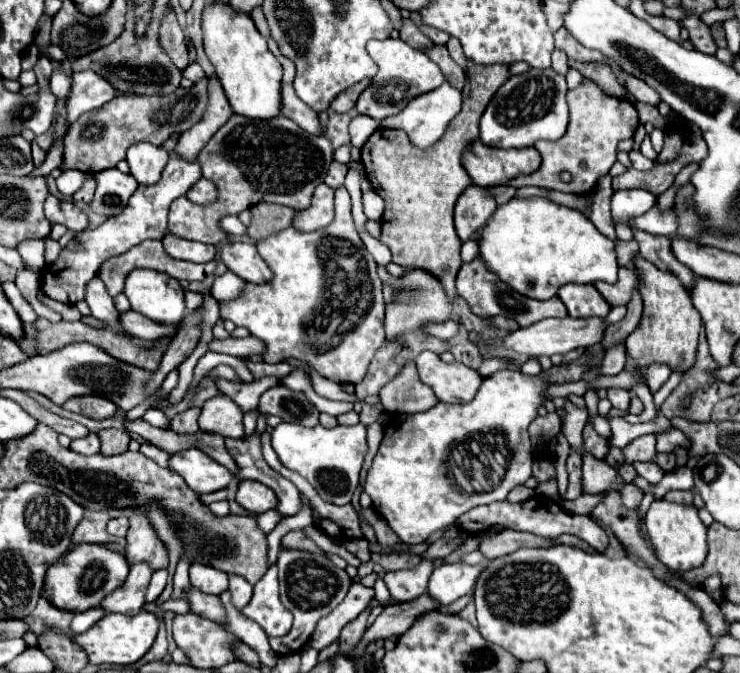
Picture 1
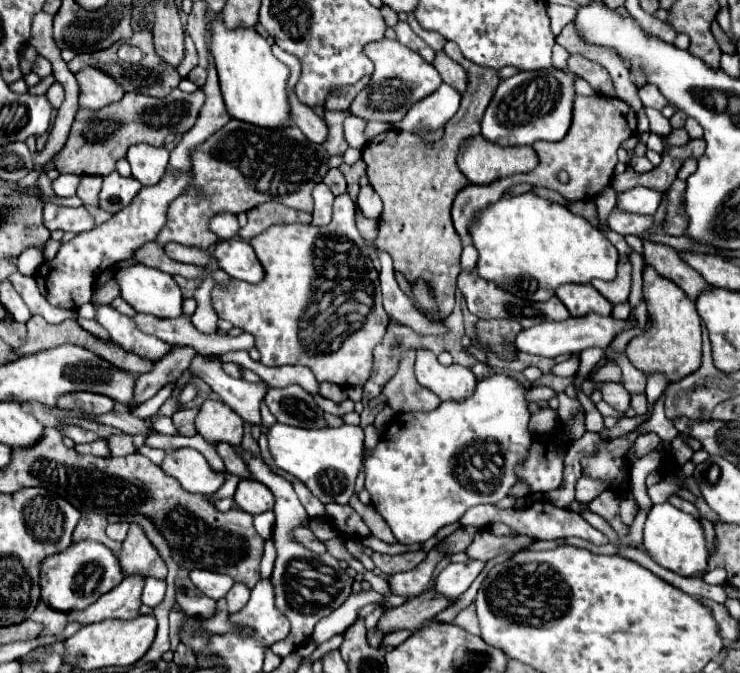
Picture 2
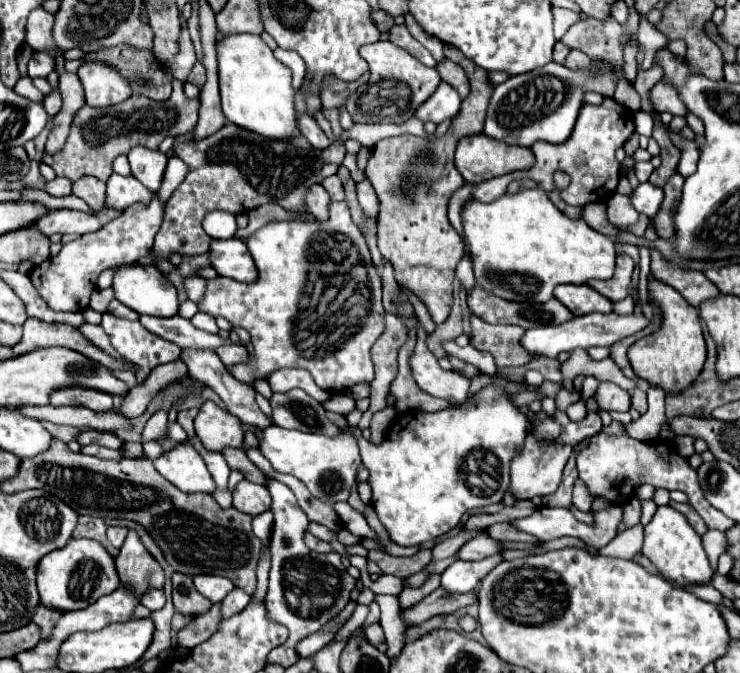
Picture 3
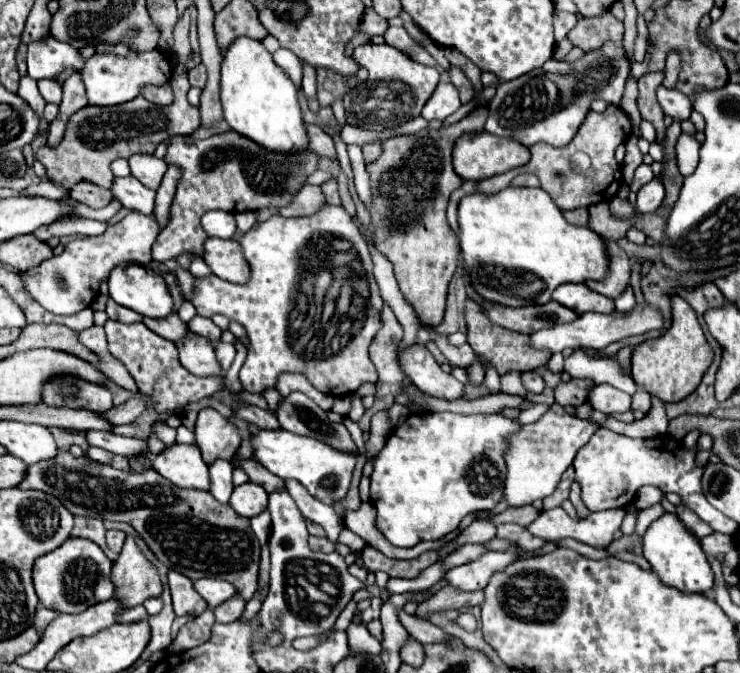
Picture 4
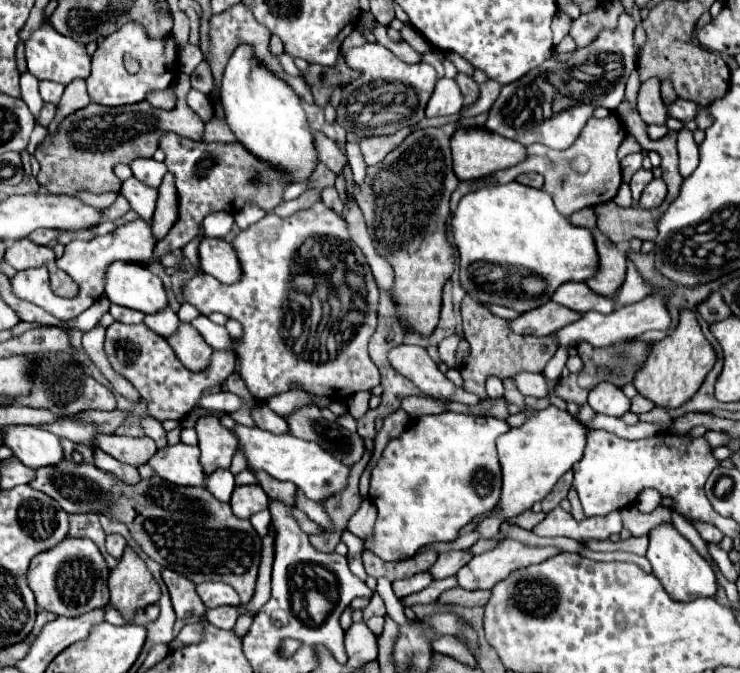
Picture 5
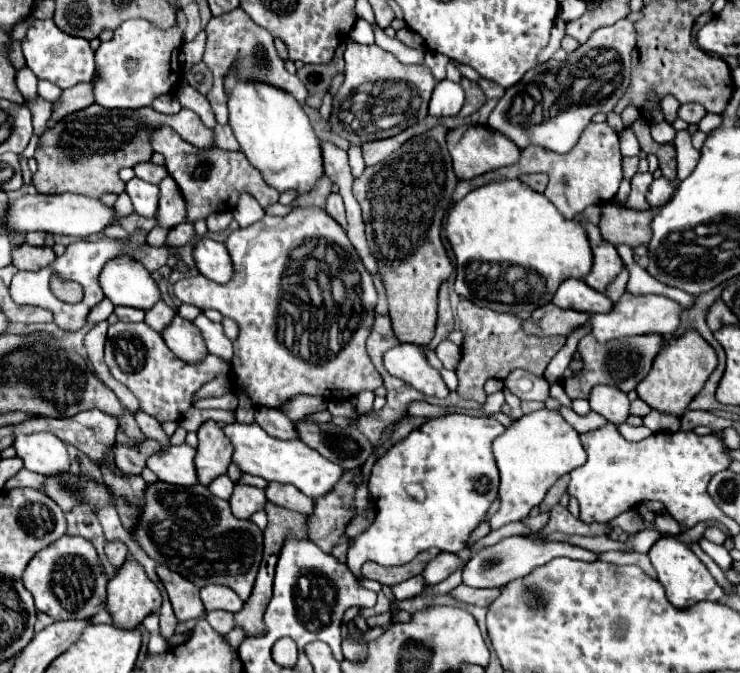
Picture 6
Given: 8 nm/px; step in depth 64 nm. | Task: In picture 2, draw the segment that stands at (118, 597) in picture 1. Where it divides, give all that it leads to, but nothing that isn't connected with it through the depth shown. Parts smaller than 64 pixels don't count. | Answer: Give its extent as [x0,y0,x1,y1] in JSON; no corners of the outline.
[68,574,146,624]

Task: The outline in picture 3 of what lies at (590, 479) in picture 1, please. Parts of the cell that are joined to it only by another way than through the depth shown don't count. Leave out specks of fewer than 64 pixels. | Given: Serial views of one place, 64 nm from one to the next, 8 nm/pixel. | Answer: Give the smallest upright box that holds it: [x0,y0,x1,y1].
[574,480,592,512]

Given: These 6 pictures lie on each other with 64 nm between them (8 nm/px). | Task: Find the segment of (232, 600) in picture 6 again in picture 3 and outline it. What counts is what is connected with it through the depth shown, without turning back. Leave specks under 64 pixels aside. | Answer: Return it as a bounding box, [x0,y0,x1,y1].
[194,576,234,602]

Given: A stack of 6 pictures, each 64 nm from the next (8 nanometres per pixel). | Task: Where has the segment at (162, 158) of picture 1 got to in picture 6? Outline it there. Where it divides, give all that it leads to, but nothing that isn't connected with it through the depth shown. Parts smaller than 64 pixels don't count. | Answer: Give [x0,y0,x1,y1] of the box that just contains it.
[134,162,168,184]

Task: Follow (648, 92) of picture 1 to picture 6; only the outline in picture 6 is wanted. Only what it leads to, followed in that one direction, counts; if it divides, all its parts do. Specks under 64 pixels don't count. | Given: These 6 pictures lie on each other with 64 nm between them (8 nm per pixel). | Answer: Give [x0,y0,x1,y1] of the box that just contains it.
[678,102,706,124]

